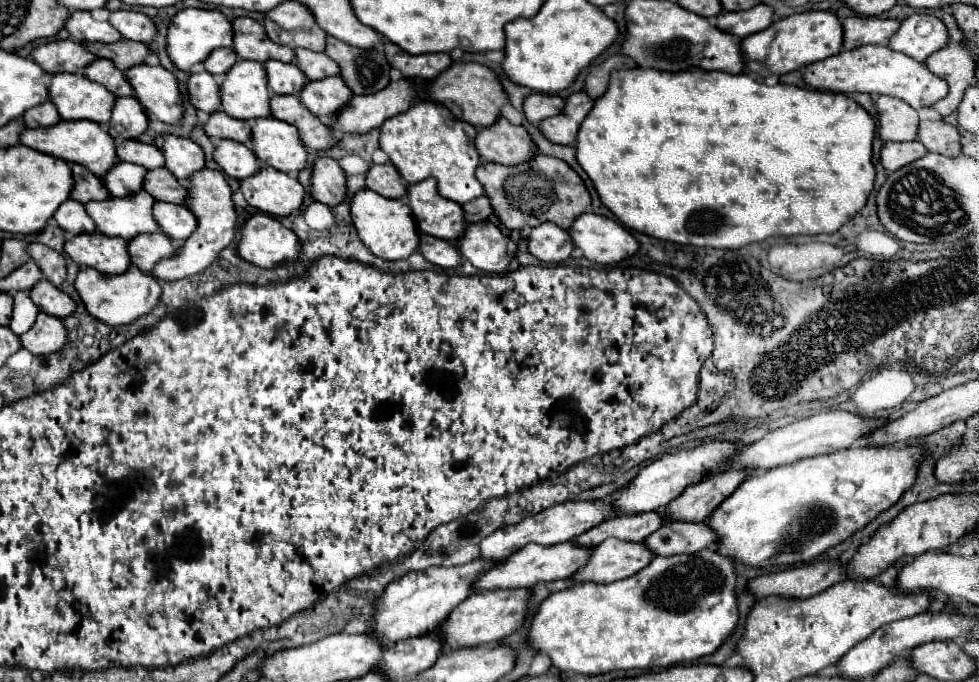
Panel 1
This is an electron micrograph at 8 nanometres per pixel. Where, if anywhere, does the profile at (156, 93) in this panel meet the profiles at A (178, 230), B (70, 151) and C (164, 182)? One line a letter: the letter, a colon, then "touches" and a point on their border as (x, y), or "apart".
A: apart
B: apart
C: apart

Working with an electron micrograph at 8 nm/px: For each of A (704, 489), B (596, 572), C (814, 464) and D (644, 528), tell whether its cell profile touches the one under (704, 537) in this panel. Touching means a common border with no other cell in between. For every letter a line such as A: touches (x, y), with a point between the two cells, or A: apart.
A: touches (688, 521)
B: touches (649, 548)
C: touches (713, 531)
D: touches (654, 531)

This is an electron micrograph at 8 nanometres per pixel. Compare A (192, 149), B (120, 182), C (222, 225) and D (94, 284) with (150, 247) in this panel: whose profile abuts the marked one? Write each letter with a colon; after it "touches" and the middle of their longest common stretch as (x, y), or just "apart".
A: apart
B: apart
C: touches (161, 260)
D: touches (139, 268)

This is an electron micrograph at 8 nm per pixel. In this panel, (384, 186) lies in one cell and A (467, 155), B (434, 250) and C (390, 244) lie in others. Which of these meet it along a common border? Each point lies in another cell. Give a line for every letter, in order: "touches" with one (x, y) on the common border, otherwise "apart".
A: touches (398, 173)
B: apart
C: touches (383, 195)

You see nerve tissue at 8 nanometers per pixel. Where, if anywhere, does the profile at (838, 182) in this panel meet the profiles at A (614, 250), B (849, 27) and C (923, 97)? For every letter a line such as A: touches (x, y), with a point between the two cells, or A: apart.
A: touches (625, 226)
B: apart
C: touches (827, 90)

